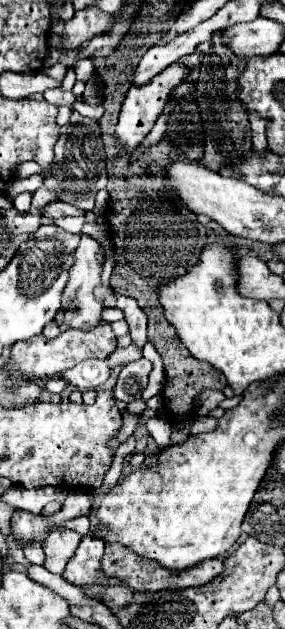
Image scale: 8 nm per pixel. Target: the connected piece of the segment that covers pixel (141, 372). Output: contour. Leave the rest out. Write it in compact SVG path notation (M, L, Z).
M140 358L136 362L126 364L120 370L118 382L114 386L114 398L122 400L122 402L140 400L146 384L148 384L150 370L152 370L152 364L146 358Z

